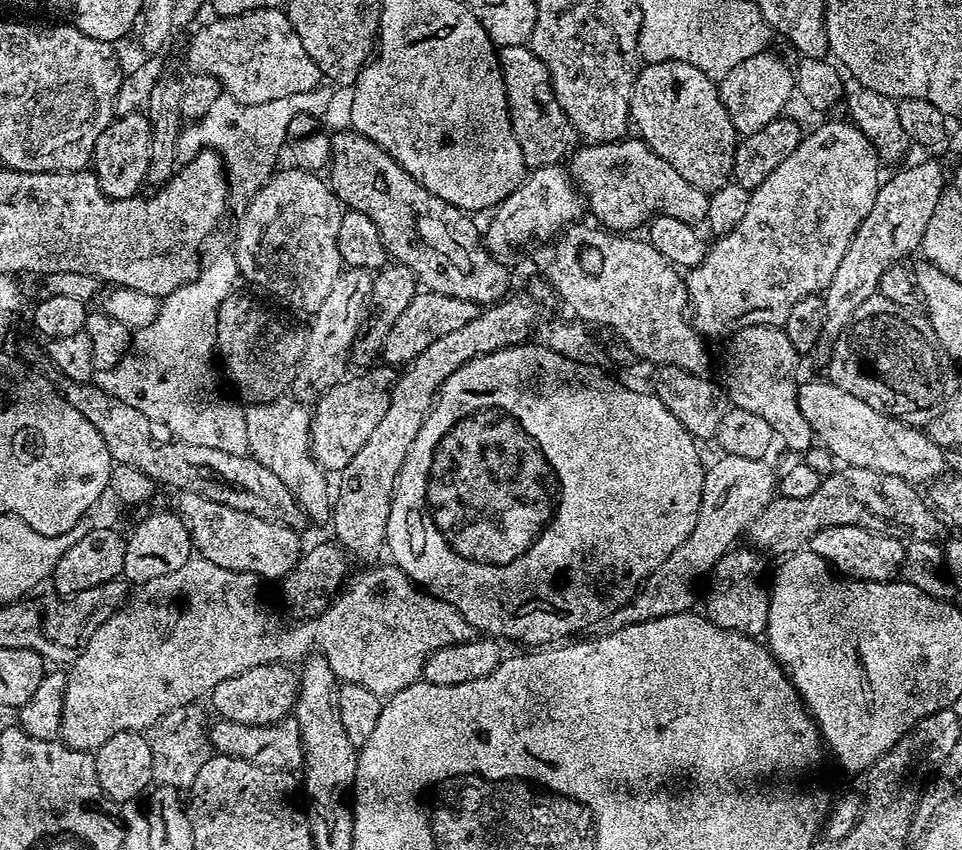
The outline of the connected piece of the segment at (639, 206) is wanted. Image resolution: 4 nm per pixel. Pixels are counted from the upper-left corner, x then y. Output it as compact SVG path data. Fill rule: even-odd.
M625 138L588 142L583 146L571 153L566 171L587 211L588 208L592 211L591 219L599 227L617 234L628 234L639 224L640 227L647 225L654 216L678 218L678 222L693 226L704 224L709 193L698 190L698 186L690 186L690 182L686 182L670 162L662 162L662 158L658 158L658 154L654 154L643 140Z

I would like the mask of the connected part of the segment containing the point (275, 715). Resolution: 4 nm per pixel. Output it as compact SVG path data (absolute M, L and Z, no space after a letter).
M263 664L218 682L209 693L208 700L221 719L245 722L247 725L268 725L281 723L295 707L299 677L286 664Z

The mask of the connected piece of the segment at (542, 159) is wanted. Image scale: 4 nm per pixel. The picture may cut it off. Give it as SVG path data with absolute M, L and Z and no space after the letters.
M528 44L500 48L498 59L508 99L508 117L514 138L518 138L518 147L522 149L525 169L559 165L577 147L578 133L570 118L566 118L562 106L558 106L546 66Z

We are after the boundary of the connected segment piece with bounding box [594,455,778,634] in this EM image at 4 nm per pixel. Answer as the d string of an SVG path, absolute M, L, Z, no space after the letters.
M721 455L720 460L707 465L702 482L702 502L698 506L698 518L694 530L662 566L655 568L636 589L636 595L594 626L597 633L603 634L622 630L631 624L648 622L654 618L689 611L697 603L695 580L707 577L712 567L747 533L750 522L762 514L762 510L774 499L778 488L778 476L768 465L767 459L738 458Z

